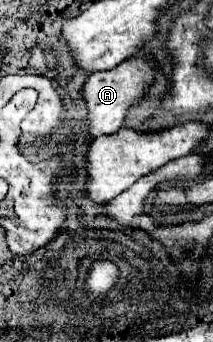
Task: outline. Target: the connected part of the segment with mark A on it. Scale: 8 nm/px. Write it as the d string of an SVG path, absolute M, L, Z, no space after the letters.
M130 58L122 64L118 64L114 70L90 74L84 80L82 90L80 90L82 98L86 100L86 108L88 108L88 116L84 120L88 138L98 138L102 134L118 132L122 128L122 122L124 122L128 108L136 106L142 100L144 92L148 90L148 86L154 80L154 74L156 74L154 64L144 58Z

